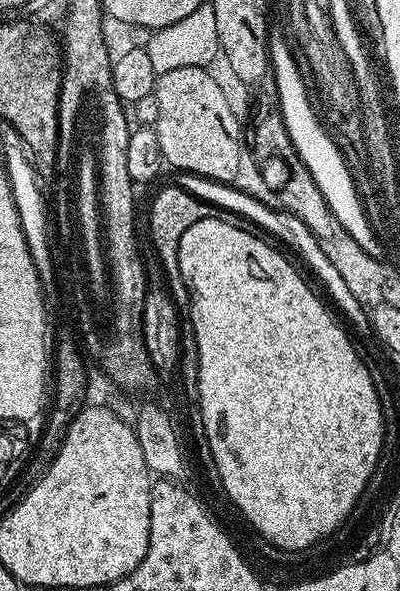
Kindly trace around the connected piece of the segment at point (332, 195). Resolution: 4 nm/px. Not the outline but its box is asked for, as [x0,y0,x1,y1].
[269,34,372,253]

